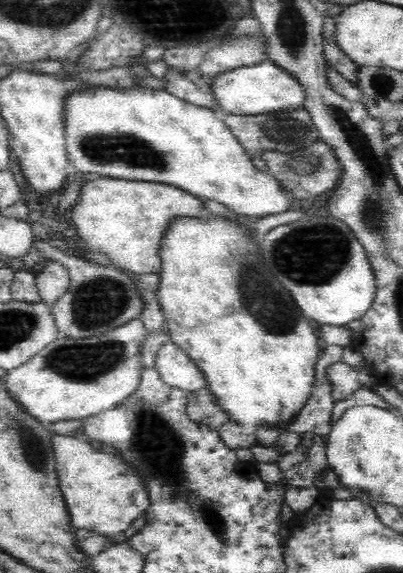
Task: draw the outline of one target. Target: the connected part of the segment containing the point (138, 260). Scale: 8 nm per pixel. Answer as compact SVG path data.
M99 178L82 186L80 202L74 206L72 217L78 235L88 246L105 250L128 270L159 275L164 268L161 252L174 225L184 219L203 223L212 219L204 201L200 196L173 186Z

